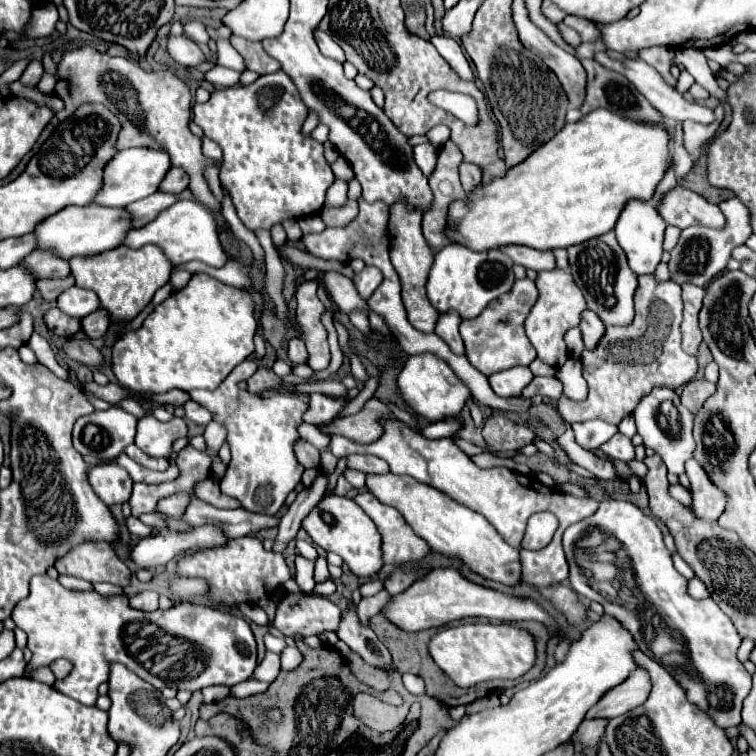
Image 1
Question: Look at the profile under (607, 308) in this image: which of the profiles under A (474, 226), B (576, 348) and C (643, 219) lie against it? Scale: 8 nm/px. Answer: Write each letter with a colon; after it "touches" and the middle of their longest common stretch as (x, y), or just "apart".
A: touches (590, 238)
B: apart
C: touches (624, 253)

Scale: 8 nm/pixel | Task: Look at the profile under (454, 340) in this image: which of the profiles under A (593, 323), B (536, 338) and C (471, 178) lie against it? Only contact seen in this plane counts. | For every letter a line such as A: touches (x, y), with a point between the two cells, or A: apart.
A: apart
B: apart
C: apart

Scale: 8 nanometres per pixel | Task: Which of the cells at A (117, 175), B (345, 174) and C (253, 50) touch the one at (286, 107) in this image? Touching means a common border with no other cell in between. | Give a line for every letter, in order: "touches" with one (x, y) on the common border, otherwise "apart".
A: apart
B: touches (332, 172)
C: touches (270, 73)

